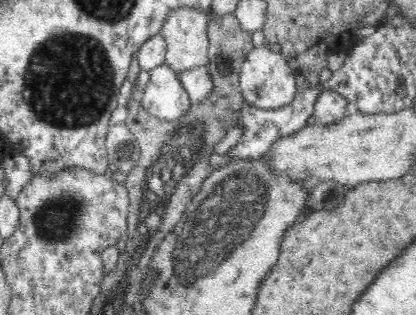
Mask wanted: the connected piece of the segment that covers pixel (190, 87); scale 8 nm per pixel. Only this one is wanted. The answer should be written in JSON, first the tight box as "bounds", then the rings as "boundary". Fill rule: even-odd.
{"bounds":[179,65,216,106],"boundary":[[[200,65],[179,73],[179,80],[182,81],[193,106],[202,105],[205,100],[211,98],[216,89],[208,65]]]}

